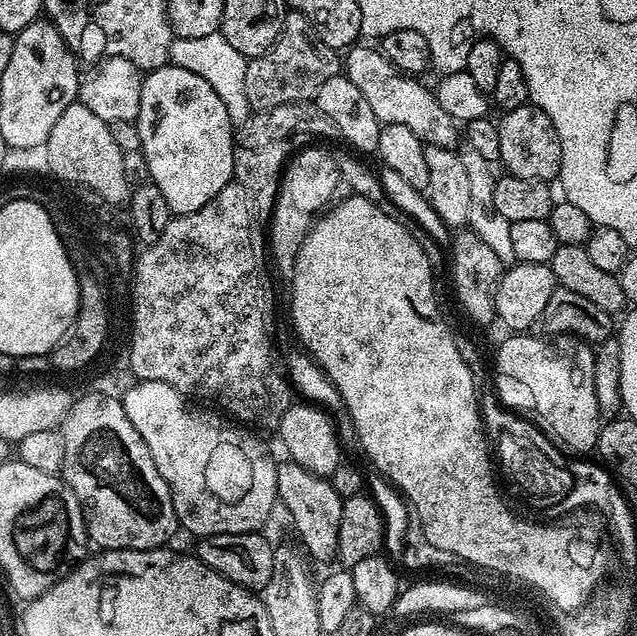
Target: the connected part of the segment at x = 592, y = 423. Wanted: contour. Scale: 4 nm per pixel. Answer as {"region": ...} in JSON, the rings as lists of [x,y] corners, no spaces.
{"region":[[[510,333],[505,337],[494,355],[494,367],[499,375],[496,391],[501,402],[527,416],[534,415],[533,422],[567,452],[593,452],[600,430],[600,408],[594,384],[595,352],[573,337],[553,339],[534,333]]]}

